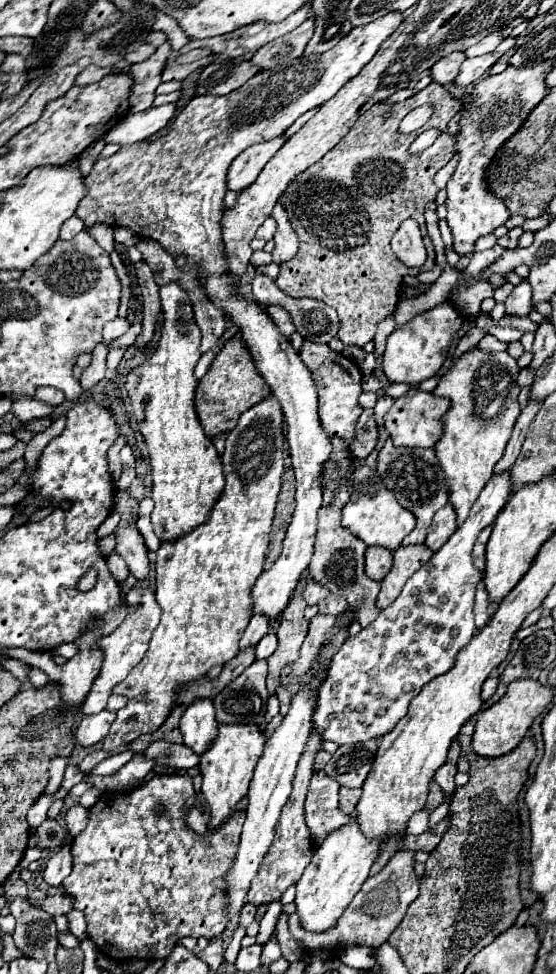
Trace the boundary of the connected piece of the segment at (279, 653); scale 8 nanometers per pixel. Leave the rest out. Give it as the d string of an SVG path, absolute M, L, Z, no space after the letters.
M297 593L297 597L289 603L289 607L283 613L281 619L281 627L277 629L277 637L279 637L279 647L277 651L269 657L269 675L267 675L267 689L271 695L277 693L279 687L279 679L281 679L281 671L285 665L293 663L299 657L299 649L301 643L307 635L309 629L309 621L303 615L303 609L307 607L305 599L301 597L301 593Z

